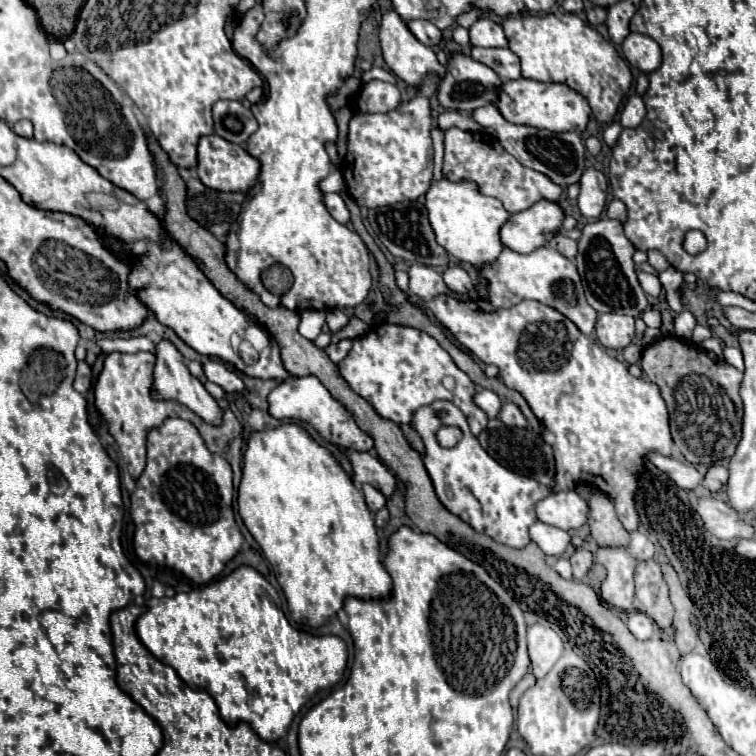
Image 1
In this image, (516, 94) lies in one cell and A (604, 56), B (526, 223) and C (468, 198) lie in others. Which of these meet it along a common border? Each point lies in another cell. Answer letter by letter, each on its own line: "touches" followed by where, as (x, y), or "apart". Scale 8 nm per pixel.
A: touches (567, 86)
B: apart
C: apart

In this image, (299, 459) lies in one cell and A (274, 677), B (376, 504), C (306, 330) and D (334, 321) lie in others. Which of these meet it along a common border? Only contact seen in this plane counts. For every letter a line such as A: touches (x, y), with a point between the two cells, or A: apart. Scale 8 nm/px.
A: touches (289, 618)
B: touches (365, 501)
C: apart
D: apart

